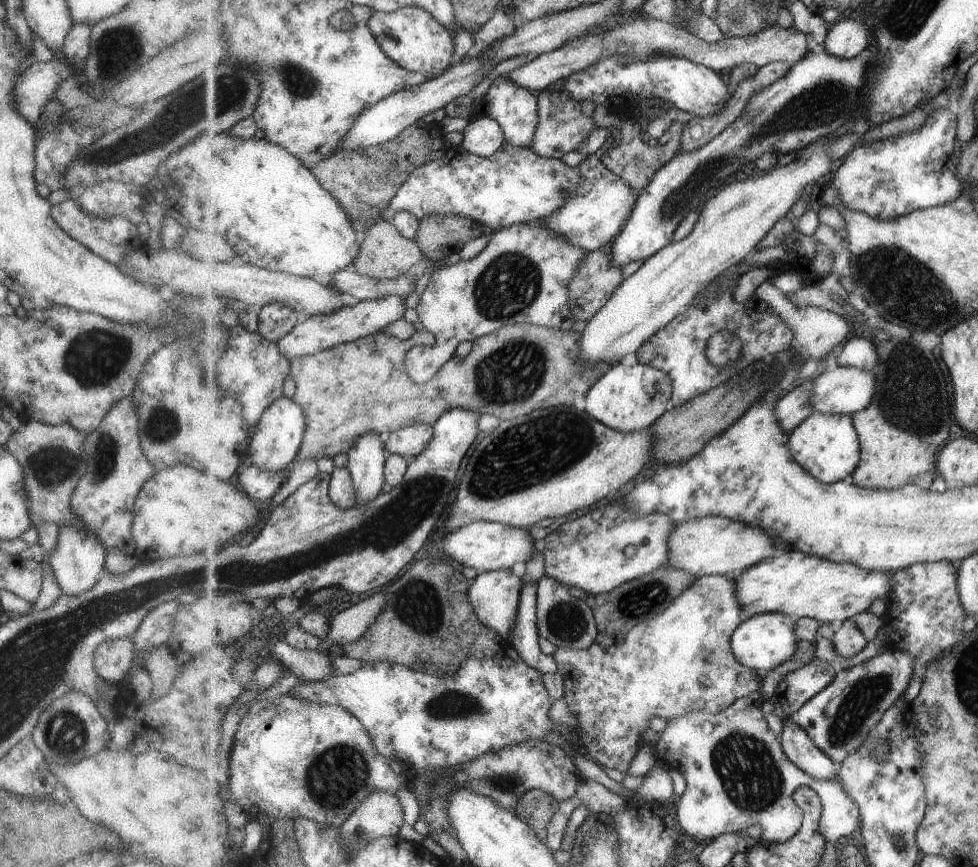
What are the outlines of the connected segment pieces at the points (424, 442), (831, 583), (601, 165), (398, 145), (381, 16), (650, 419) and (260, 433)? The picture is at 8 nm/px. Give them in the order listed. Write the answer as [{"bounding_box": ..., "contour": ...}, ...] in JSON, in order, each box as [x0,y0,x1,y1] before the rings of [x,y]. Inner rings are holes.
[{"bounding_box":[385,423,434,464],"contour":[[[413,423],[411,426],[392,432],[385,446],[390,454],[400,454],[408,460],[409,464],[413,464],[417,456],[430,446],[434,434],[434,425]]]},{"bounding_box":[733,551,892,632],"contour":[[[801,551],[778,552],[733,576],[736,597],[748,617],[765,613],[787,613],[830,622],[836,632],[845,621],[869,610],[875,600],[892,593],[891,573],[862,569],[853,563],[834,563]]]},{"bounding_box":[531,153,645,252],"contour":[[[593,153],[579,168],[583,178],[578,190],[567,199],[566,206],[554,212],[549,219],[535,221],[531,225],[547,225],[578,247],[589,252],[598,251],[607,248],[619,236],[645,190],[634,189],[623,177],[607,168],[600,153]]]},{"bounding_box":[311,119,450,235],"contour":[[[421,119],[385,144],[355,150],[341,149],[311,169],[322,185],[341,203],[354,229],[362,235],[379,220],[380,214],[390,206],[413,171],[428,162],[445,158],[450,147],[438,124]]]},{"bounding_box":[369,6,456,77],"contour":[[[408,6],[392,12],[377,11],[369,24],[385,54],[407,70],[438,77],[456,60],[452,32],[424,8]]]},{"bounding_box":[584,362,673,433],"contour":[[[638,362],[634,366],[617,364],[611,367],[586,394],[584,408],[595,420],[606,424],[609,428],[632,433],[649,429],[671,409],[673,381],[671,377],[659,369]]]},{"bounding_box":[249,398,306,473],"contour":[[[278,398],[255,425],[250,444],[249,464],[272,473],[285,473],[297,461],[306,432],[306,412],[292,398]]]}]

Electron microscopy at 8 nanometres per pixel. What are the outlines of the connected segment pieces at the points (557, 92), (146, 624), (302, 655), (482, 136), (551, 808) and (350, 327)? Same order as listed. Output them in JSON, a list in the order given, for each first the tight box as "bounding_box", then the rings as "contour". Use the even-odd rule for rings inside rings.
[{"bounding_box":[530,86,597,159],"contour":[[[559,86],[538,94],[539,124],[530,147],[542,157],[561,159],[565,154],[577,152],[587,137],[597,129],[593,116],[585,114],[580,102]]]},{"bounding_box":[131,599,181,652],"contour":[[[176,599],[165,601],[152,608],[143,617],[131,636],[134,650],[149,652],[153,647],[166,642],[174,628],[174,615],[181,603]]]},{"bounding_box":[270,640,334,681],"contour":[[[279,640],[274,643],[270,653],[300,680],[322,681],[334,675],[333,656],[328,654],[318,651],[300,651],[291,647],[286,641]]]},{"bounding_box":[462,116,506,157],"contour":[[[475,116],[463,132],[462,147],[471,154],[490,157],[505,143],[506,136],[495,117]]]},{"bounding_box":[515,789,561,841],"contour":[[[533,789],[523,796],[522,804],[515,811],[530,825],[530,828],[534,828],[542,841],[546,841],[548,839],[547,827],[560,808],[561,802],[555,795],[541,789]]]},{"bounding_box":[277,295,407,357],"contour":[[[391,295],[370,301],[361,301],[352,307],[341,307],[338,311],[309,316],[309,320],[299,323],[287,336],[284,336],[277,344],[288,356],[302,357],[324,351],[334,346],[350,343],[369,335],[383,333],[383,330],[401,320],[407,306],[402,296]]]}]

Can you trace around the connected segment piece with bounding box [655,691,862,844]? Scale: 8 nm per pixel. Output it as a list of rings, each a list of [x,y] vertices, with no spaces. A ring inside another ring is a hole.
[[[755,691],[753,694],[743,697],[739,699],[735,704],[732,704],[727,710],[720,712],[719,714],[709,714],[704,713],[703,711],[689,711],[685,713],[682,717],[677,717],[674,719],[670,719],[667,721],[667,728],[663,731],[663,733],[659,733],[659,740],[655,743],[658,758],[661,759],[665,764],[667,770],[679,769],[682,770],[685,778],[688,782],[687,790],[685,794],[678,799],[677,802],[677,819],[678,824],[685,832],[685,837],[689,840],[694,840],[695,842],[701,840],[701,842],[705,842],[705,840],[713,840],[713,838],[718,839],[719,836],[725,833],[739,833],[740,830],[745,830],[748,826],[760,826],[763,830],[763,834],[761,838],[765,843],[784,843],[787,842],[790,838],[797,835],[801,830],[802,824],[804,823],[804,812],[802,808],[795,802],[794,794],[795,791],[798,790],[799,787],[809,787],[815,789],[817,794],[822,798],[822,807],[824,808],[824,813],[822,814],[820,820],[820,831],[821,834],[826,838],[827,842],[832,842],[836,844],[840,844],[843,840],[848,840],[853,834],[858,833],[859,828],[861,828],[861,812],[859,805],[851,798],[851,795],[846,791],[846,788],[842,785],[839,777],[837,779],[829,779],[829,780],[821,780],[813,775],[810,775],[808,772],[805,772],[803,769],[800,769],[798,765],[794,763],[787,756],[787,753],[783,750],[782,742],[779,741],[779,738],[775,736],[775,732],[769,728],[769,724],[767,724],[767,720],[765,720],[765,712],[761,710],[761,706],[763,706],[763,696],[759,694],[758,691]]]

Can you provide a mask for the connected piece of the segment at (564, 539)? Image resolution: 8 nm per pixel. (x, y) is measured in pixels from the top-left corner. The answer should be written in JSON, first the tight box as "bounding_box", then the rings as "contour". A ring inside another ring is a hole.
{"bounding_box":[545,502,678,596],"contour":[[[611,502],[563,523],[545,537],[546,575],[569,588],[579,588],[588,596],[607,594],[623,582],[668,564],[668,540],[678,524],[663,513],[634,515],[621,503]],[[629,546],[636,548],[633,556],[623,554]]]}

